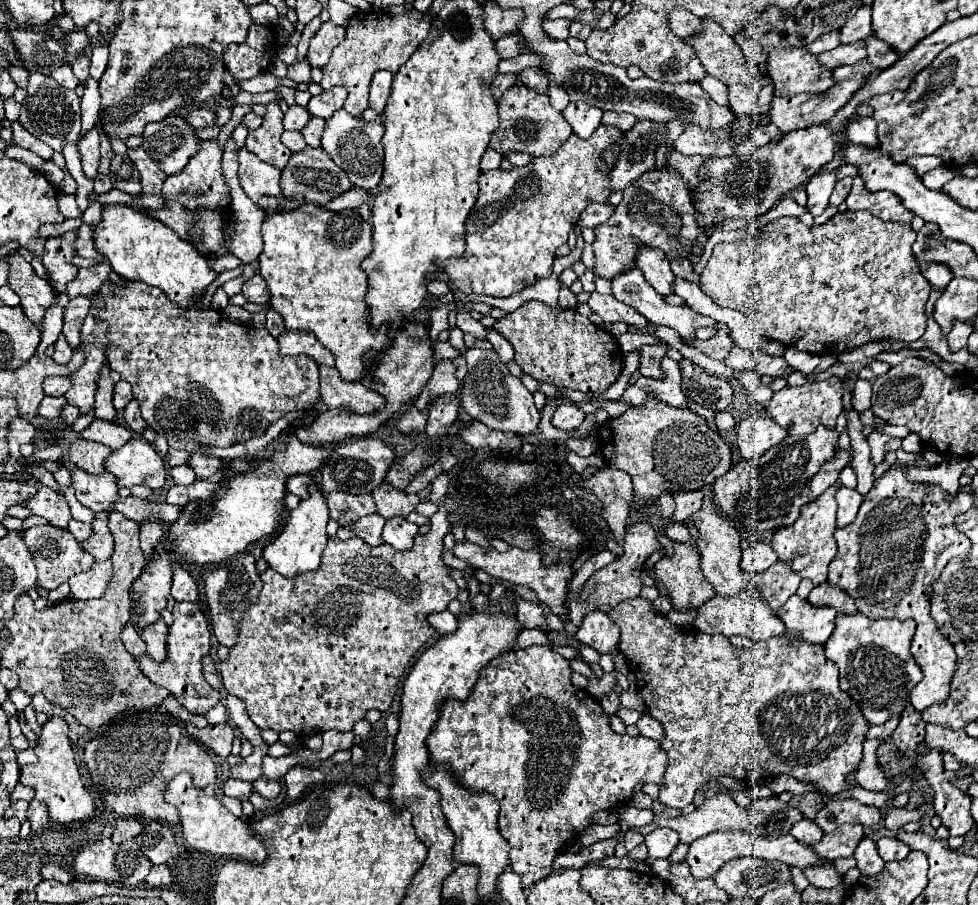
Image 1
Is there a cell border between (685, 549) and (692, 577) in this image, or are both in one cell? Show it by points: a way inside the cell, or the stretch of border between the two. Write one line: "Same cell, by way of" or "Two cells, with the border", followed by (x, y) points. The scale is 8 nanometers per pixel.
Same cell, by way of (691, 563)

